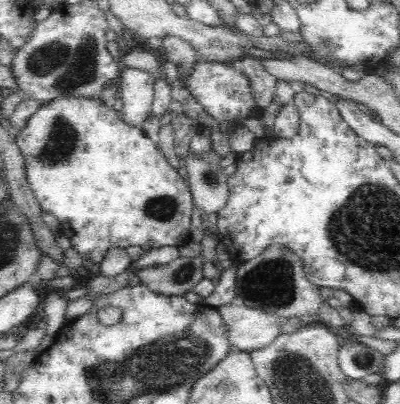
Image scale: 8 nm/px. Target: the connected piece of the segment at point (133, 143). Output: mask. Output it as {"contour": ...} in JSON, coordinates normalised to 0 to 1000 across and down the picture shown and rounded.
{"contour":[[[153,240],[128,255],[103,260],[98,272],[68,300],[65,314],[40,334],[40,354],[60,386],[65,443],[98,502],[105,525],[128,530],[148,550],[150,582],[163,582],[178,599],[178,611],[203,629],[208,644],[228,653],[250,653],[275,614],[353,611],[360,624],[373,616],[415,609],[450,611],[475,597],[478,530],[483,498],[463,443],[443,428],[440,416],[423,408],[408,379],[398,374],[390,351],[368,342],[358,319],[318,309],[298,277],[263,262],[243,240]]]}

